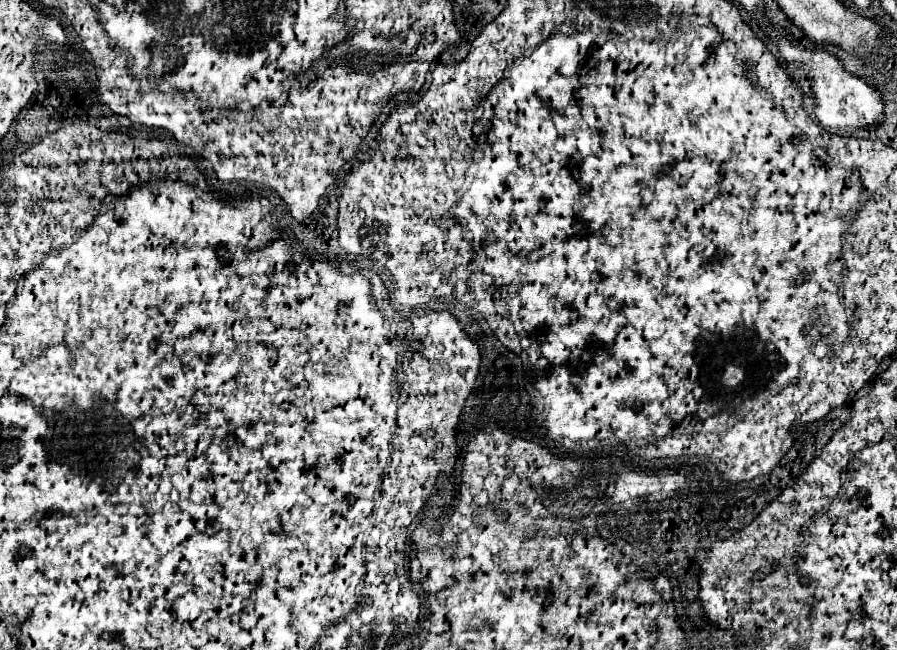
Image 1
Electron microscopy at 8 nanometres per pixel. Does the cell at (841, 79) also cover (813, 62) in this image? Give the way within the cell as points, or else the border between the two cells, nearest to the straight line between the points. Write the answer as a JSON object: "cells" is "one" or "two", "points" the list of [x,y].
{"cells":"one","points":[[827,72]]}

